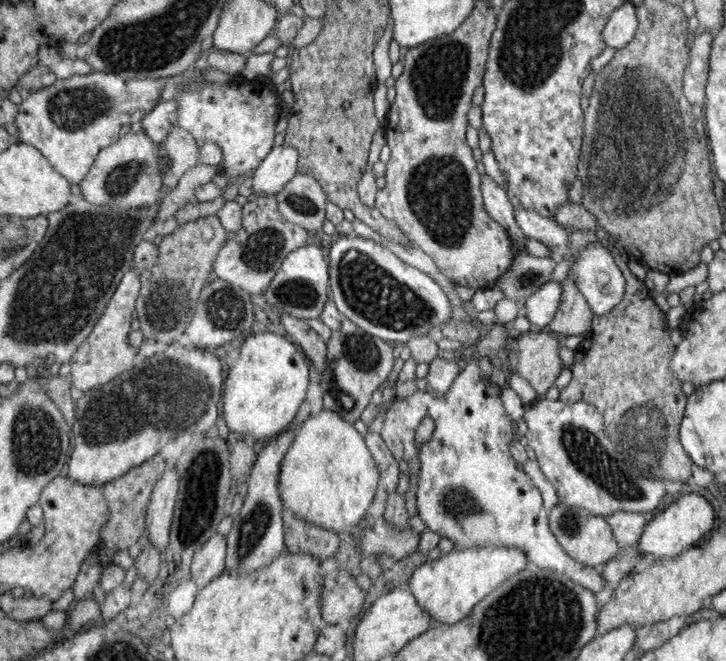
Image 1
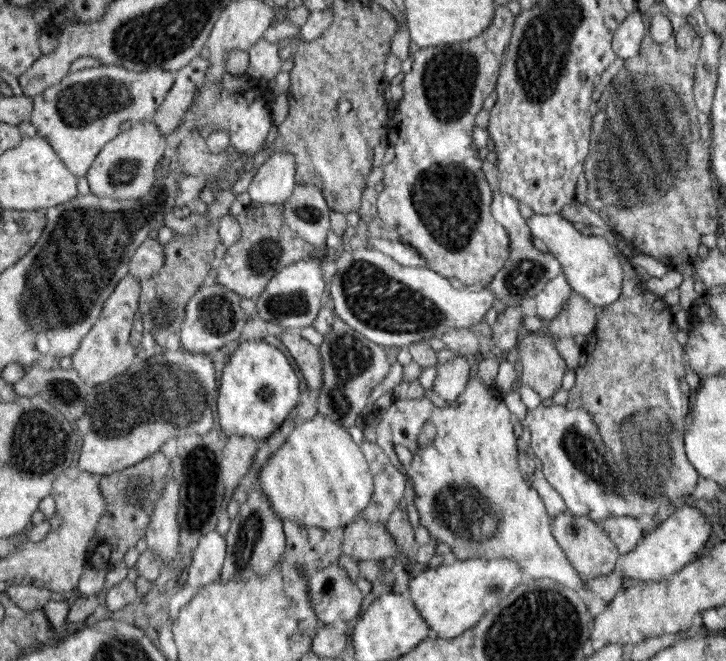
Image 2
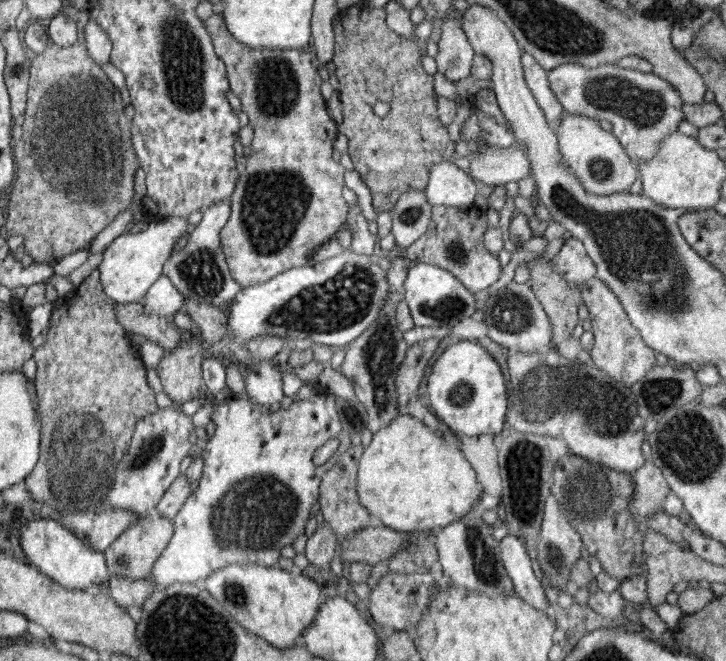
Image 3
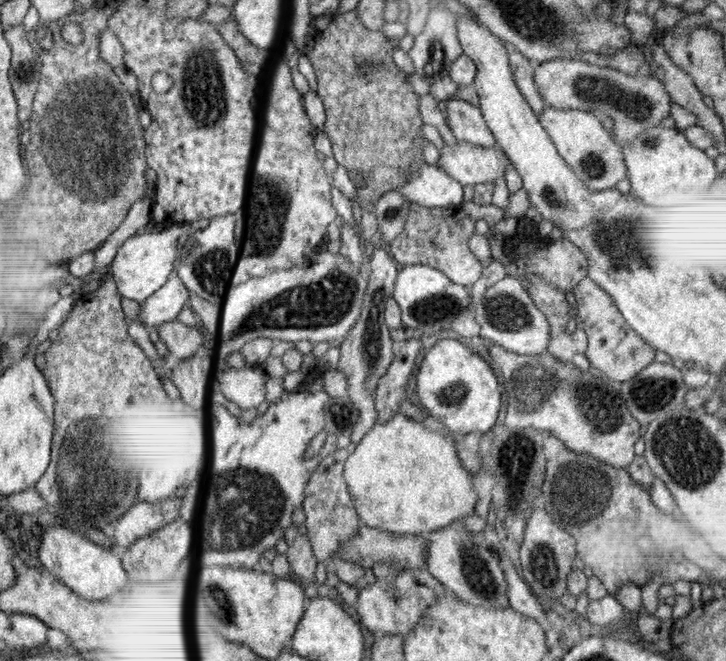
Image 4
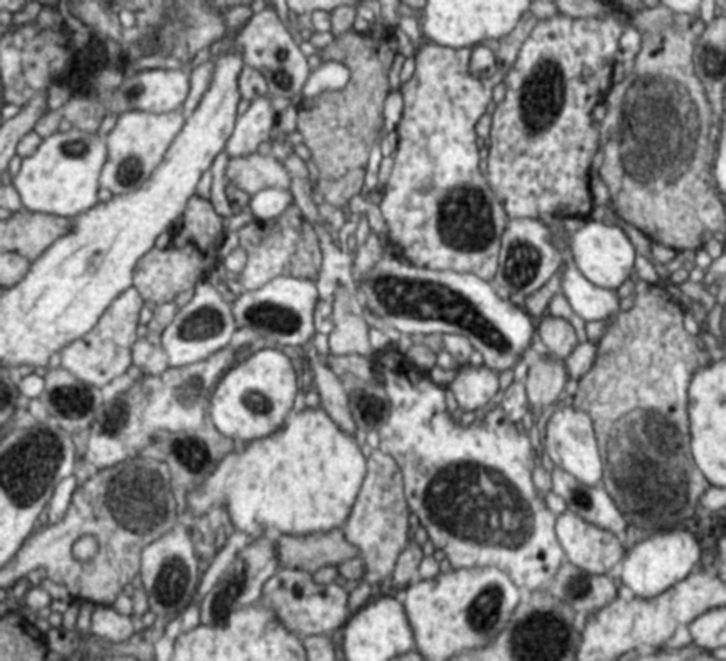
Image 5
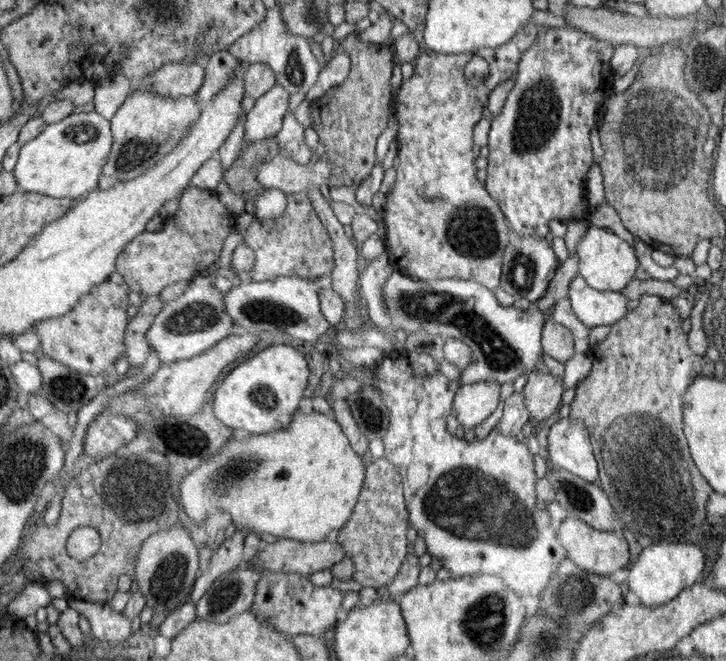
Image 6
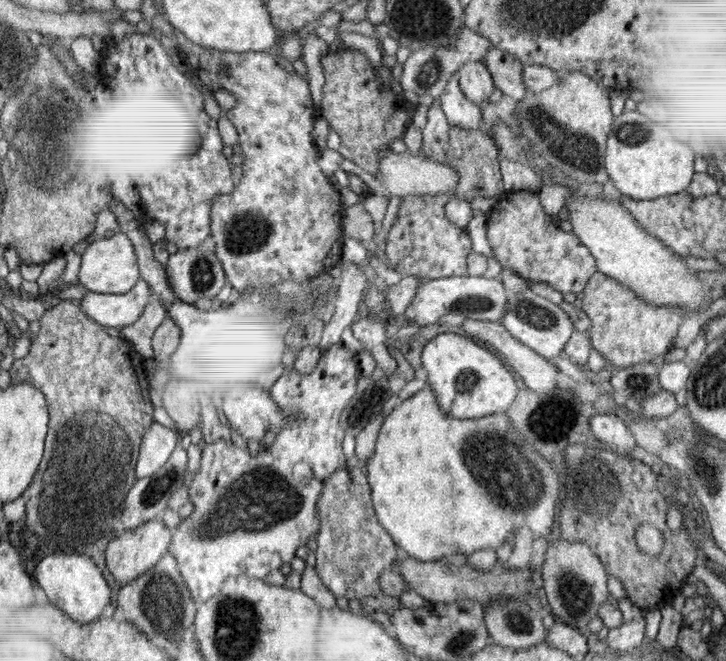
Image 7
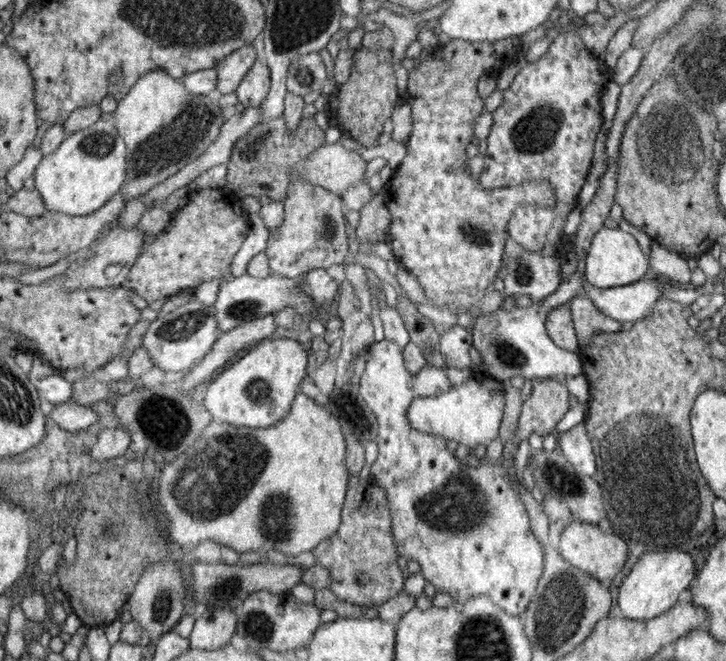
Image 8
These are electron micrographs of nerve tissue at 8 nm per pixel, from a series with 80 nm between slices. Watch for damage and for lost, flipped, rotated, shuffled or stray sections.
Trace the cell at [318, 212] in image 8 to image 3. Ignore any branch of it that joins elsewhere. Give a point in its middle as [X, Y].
[454, 241]

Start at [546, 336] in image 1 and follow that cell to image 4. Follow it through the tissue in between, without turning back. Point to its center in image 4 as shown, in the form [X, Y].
[195, 379]

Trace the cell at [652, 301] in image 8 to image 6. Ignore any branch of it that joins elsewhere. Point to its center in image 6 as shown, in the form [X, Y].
[594, 307]

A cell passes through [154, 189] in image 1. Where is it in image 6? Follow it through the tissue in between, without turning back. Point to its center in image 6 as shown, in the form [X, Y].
[148, 129]

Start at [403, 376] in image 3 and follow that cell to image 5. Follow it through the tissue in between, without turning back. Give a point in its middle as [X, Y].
[335, 395]

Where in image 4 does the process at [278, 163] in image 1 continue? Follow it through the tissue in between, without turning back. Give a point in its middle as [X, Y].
[431, 188]

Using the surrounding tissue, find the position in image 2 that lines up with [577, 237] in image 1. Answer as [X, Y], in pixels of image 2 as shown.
[575, 233]

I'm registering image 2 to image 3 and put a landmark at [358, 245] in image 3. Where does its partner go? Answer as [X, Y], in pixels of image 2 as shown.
[367, 245]

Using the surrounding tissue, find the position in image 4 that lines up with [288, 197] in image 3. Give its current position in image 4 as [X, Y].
[276, 196]

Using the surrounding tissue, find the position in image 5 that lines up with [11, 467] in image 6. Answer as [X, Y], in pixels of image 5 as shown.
[18, 473]

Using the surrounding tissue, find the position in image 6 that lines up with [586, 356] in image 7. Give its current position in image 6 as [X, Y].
[128, 363]

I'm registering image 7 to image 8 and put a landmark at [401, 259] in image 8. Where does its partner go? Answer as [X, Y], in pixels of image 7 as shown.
[323, 264]

